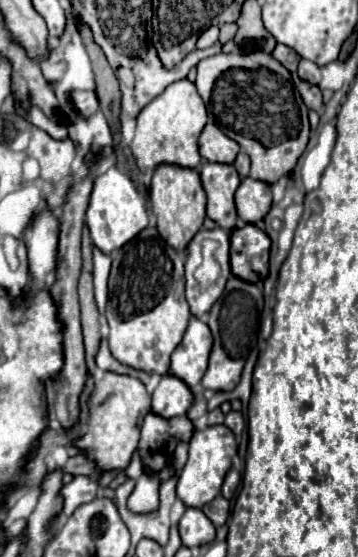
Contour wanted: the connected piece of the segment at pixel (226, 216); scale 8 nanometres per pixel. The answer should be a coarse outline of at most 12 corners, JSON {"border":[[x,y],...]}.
{"border":[[203,164],[207,216],[235,230],[233,194],[239,174],[231,164]]}

